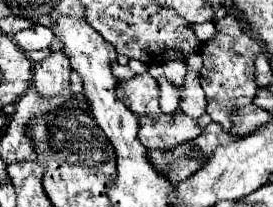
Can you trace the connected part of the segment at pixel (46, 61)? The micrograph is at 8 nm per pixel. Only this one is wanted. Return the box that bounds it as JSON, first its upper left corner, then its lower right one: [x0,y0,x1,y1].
[33,52,69,96]

